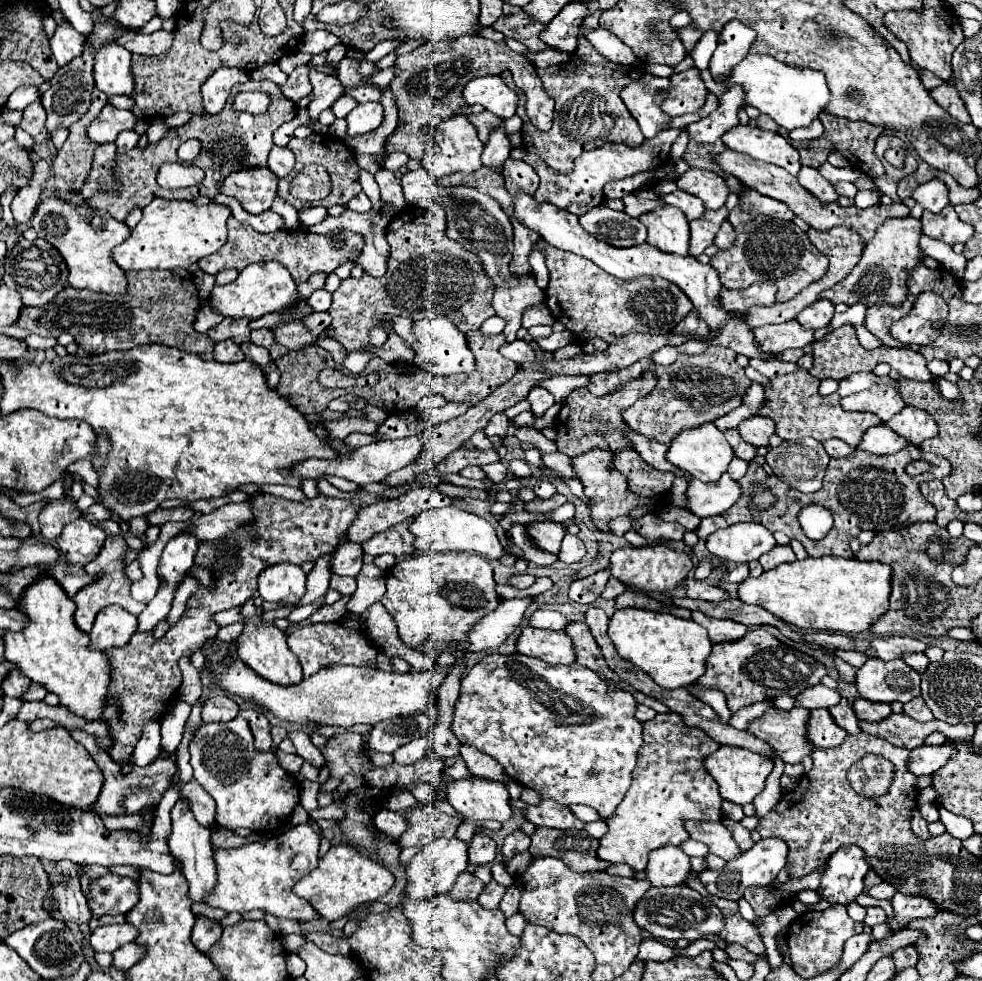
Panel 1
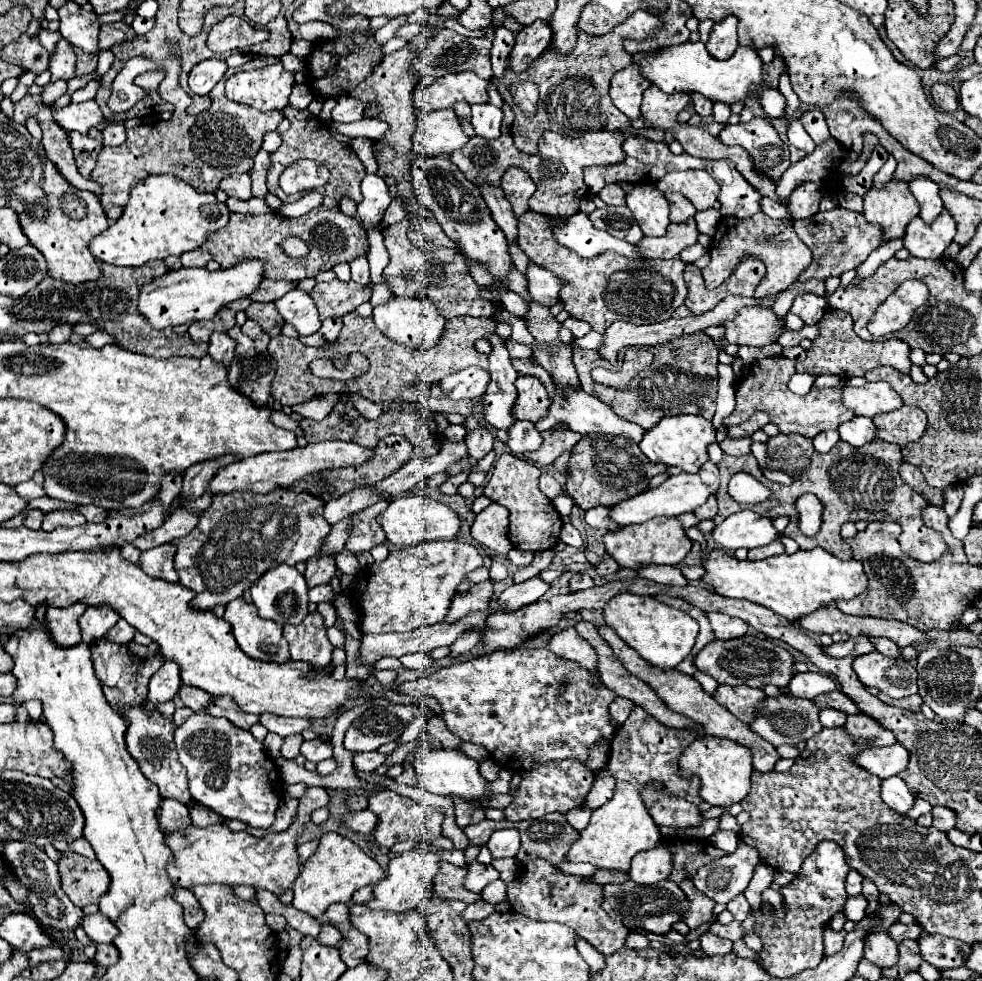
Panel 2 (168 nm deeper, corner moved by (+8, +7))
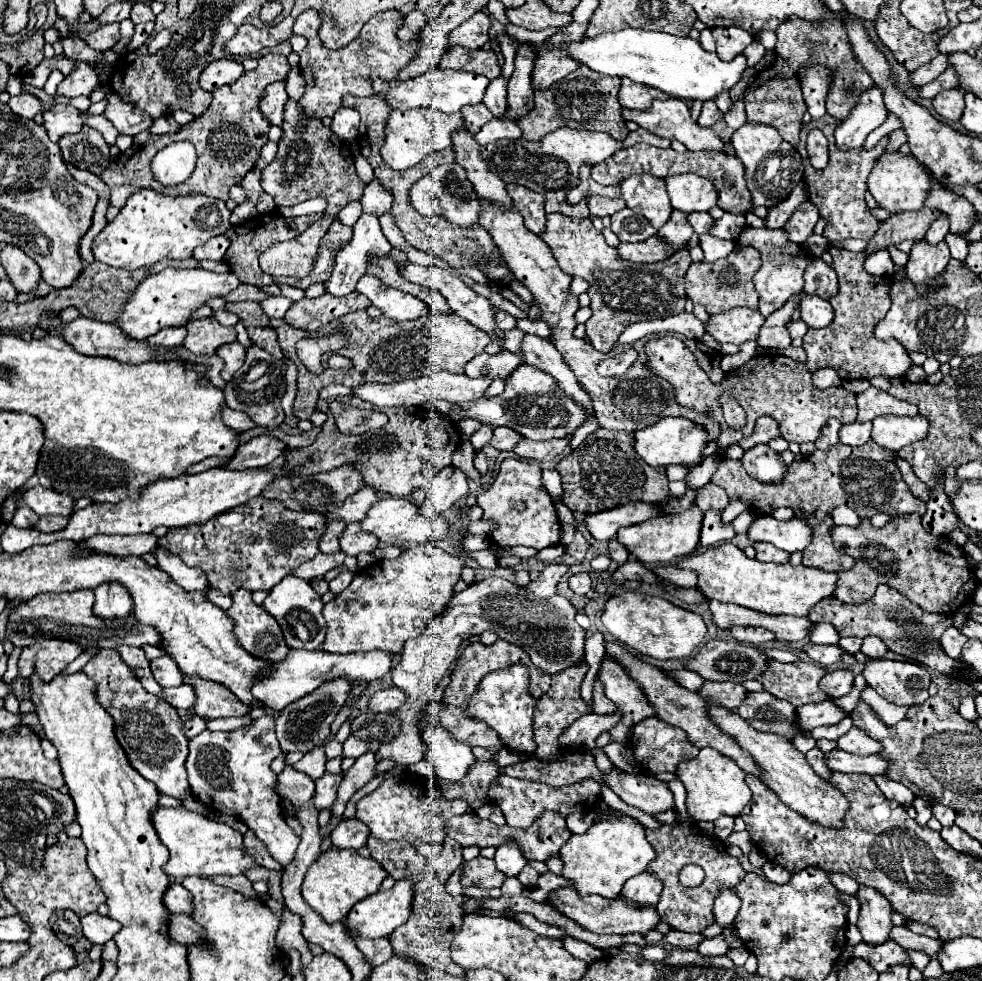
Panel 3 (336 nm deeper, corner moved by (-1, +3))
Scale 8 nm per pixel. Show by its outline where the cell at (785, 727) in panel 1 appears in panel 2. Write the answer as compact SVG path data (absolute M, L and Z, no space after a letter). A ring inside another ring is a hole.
M719 684L715 690L715 700L723 704L731 714L735 714L739 720L749 724L755 718L757 704L763 702L765 692L759 688L747 688L743 686L729 686L729 684Z

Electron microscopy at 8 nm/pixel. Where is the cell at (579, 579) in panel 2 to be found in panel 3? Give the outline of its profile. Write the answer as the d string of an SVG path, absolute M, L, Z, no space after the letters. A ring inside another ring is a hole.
M574 574L570 580L568 580L568 584L570 584L570 588L574 590L574 594L582 594L582 596L586 596L586 594L590 594L592 592L592 578L590 578L590 574Z

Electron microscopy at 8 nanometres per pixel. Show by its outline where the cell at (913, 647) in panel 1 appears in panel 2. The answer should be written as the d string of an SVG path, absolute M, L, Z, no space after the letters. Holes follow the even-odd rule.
M855 636L855 638L849 638L845 642L839 642L839 644L831 644L831 646L821 646L823 652L831 658L845 658L845 656L863 656L863 654L869 654L873 652L875 648L871 648L871 642L869 642L869 636Z

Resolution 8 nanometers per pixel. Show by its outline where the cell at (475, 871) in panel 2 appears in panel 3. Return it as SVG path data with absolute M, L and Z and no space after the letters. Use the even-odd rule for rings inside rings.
M482 856L470 860L464 864L464 874L462 874L462 888L480 888L480 890L492 890L500 888L506 880L506 876L496 868L494 860L486 860Z

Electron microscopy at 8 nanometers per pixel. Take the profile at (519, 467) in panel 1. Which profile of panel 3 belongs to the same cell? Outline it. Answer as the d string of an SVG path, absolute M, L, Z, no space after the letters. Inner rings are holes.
M506 458L500 464L494 484L478 494L478 506L484 510L484 520L494 520L498 530L492 532L492 542L500 546L530 546L548 548L560 544L560 522L548 490L542 484L542 468L536 462Z

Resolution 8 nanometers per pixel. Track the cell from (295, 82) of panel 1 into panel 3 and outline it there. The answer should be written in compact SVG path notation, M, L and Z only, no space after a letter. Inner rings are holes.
M280 80L276 84L268 84L268 88L264 88L264 96L260 96L260 112L270 120L270 124L280 126L284 120L286 102L288 102L286 82Z

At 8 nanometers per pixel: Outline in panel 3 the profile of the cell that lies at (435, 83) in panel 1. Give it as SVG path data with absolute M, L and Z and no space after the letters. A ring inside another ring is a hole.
M452 48L452 52L446 52L438 64L444 70L464 70L464 72L476 72L486 76L488 80L494 80L501 74L498 64L498 54L494 50L470 50L470 48Z

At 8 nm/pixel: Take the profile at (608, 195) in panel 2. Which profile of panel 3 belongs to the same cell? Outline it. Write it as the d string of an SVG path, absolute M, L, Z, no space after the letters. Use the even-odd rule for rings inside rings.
M592 196L590 200L588 200L588 206L590 206L590 214L598 214L598 216L612 216L614 212L618 212L618 210L622 210L626 204L624 204L624 200L622 198L604 198L604 196Z

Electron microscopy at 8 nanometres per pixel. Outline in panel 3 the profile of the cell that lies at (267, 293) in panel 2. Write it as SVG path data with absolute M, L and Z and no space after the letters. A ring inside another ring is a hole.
M240 284L238 290L230 292L230 296L224 296L226 302L242 302L242 300L256 300L256 302L262 302L270 298L270 294L266 294L264 290L256 288L256 286L250 286L250 284Z

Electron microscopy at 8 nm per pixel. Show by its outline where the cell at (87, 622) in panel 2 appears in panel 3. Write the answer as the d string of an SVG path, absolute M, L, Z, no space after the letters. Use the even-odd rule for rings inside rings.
M102 584L100 588L94 588L94 612L102 620L114 620L130 616L132 612L132 598L128 596L128 590L120 584Z

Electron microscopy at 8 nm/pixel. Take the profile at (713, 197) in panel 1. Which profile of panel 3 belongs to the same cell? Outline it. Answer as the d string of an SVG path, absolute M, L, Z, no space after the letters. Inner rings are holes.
M678 174L666 178L671 205L684 212L708 212L718 204L718 192L712 180L698 174Z

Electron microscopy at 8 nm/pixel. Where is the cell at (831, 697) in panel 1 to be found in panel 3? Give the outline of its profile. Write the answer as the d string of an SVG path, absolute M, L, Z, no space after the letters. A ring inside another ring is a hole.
M834 670L820 680L820 690L824 690L830 698L840 698L850 692L854 682L854 674L850 670Z

